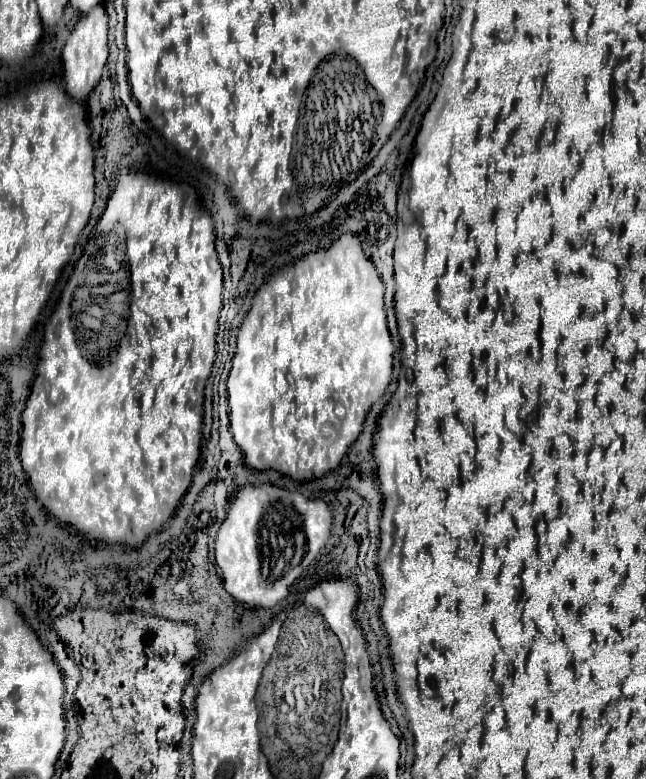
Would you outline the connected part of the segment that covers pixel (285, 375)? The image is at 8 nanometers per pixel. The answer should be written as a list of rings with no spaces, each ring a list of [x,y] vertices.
[[[342,234],[328,250],[310,254],[296,264],[286,266],[284,270],[274,272],[270,282],[264,282],[258,290],[252,310],[242,322],[238,330],[238,346],[232,360],[232,370],[228,376],[228,414],[230,414],[230,432],[234,436],[234,442],[244,454],[244,464],[252,470],[276,470],[282,476],[290,476],[292,480],[308,482],[322,478],[324,474],[332,472],[342,458],[346,456],[352,442],[360,436],[364,418],[370,410],[370,406],[386,392],[392,376],[392,362],[394,362],[394,344],[390,340],[390,332],[386,326],[386,314],[384,314],[384,284],[374,268],[374,264],[366,258],[362,244],[358,236],[354,234]]]

